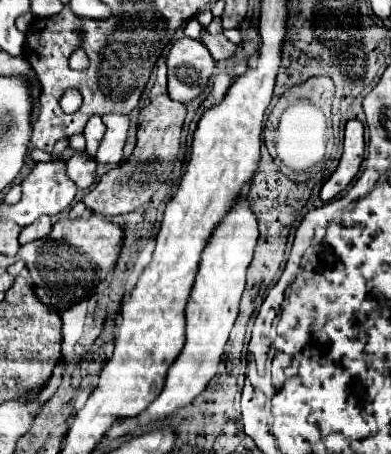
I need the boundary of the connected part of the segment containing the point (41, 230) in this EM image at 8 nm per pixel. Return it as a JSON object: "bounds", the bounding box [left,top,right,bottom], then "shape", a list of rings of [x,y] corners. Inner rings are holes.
{"bounds":[19,215,53,245],"shape":[[[47,215],[39,217],[35,223],[23,227],[23,231],[21,231],[21,235],[19,235],[19,243],[25,245],[25,243],[29,243],[29,241],[47,237],[47,235],[51,233],[51,225],[53,225],[53,223],[51,223],[51,217],[47,217]]]}

